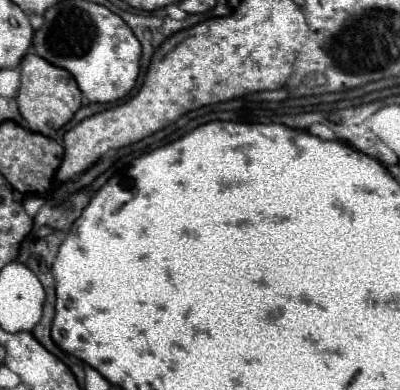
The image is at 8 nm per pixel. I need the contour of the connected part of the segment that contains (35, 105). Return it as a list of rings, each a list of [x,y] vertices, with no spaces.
[[[27,53],[19,65],[21,69],[21,87],[17,91],[17,105],[21,117],[27,121],[29,129],[49,137],[53,131],[61,129],[71,121],[75,111],[83,105],[83,95],[75,83],[75,79],[59,67],[53,67],[45,59],[35,53]]]

